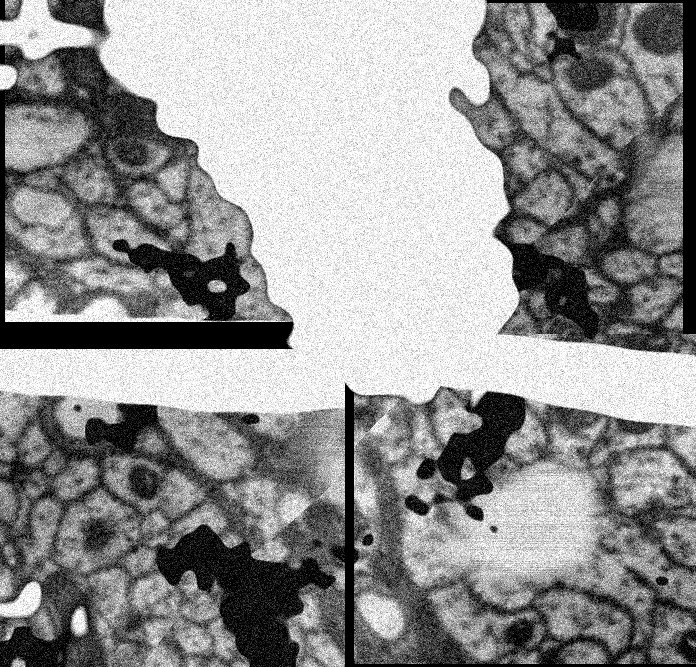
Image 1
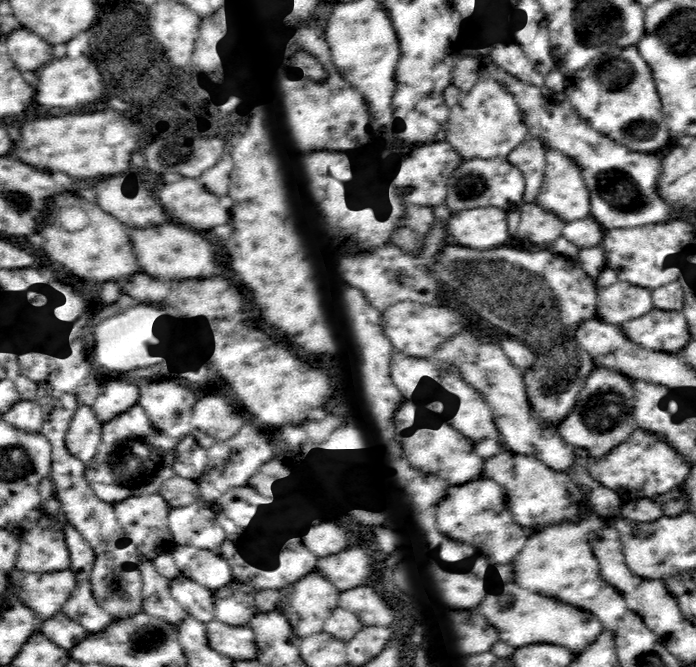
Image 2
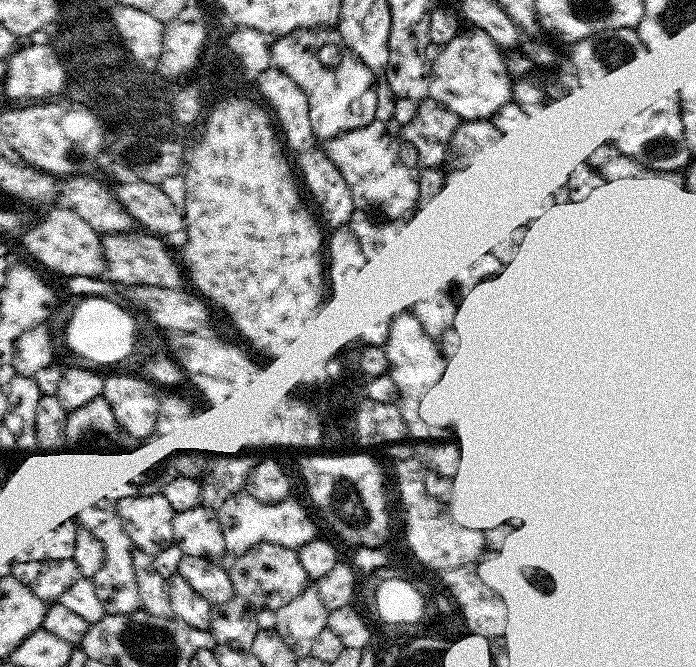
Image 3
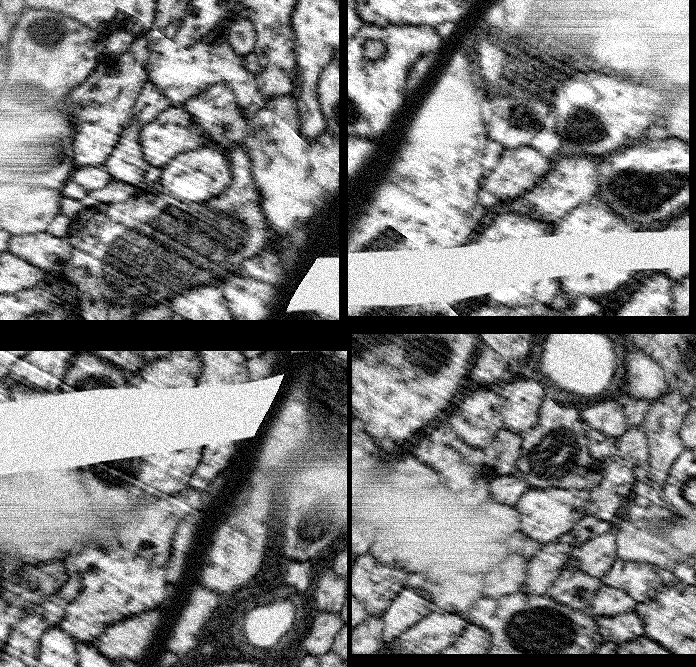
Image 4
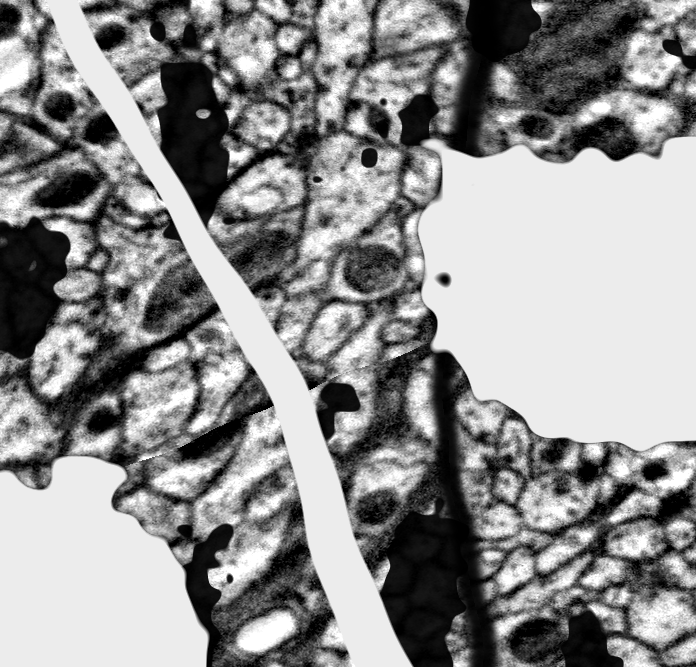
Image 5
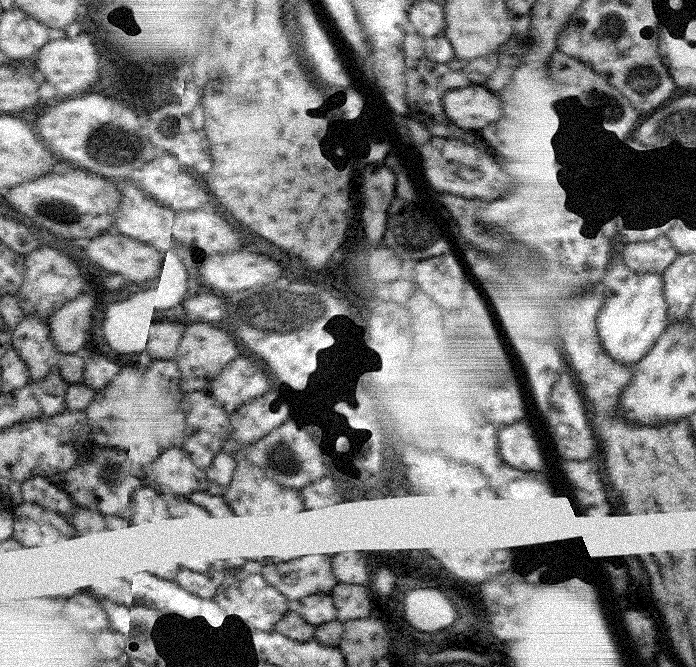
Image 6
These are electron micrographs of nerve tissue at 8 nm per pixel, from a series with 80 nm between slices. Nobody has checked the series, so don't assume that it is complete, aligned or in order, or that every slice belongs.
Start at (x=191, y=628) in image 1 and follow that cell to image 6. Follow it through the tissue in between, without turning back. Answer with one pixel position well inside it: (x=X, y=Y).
(x=151, y=515)

